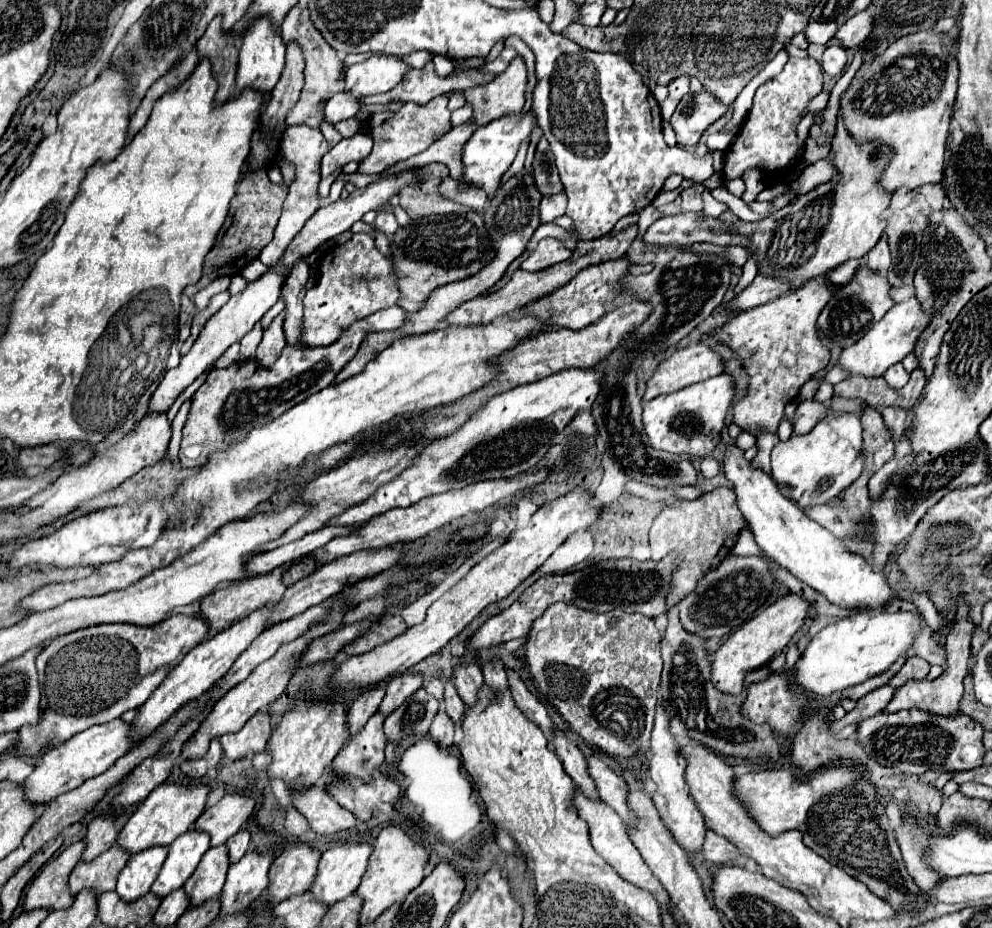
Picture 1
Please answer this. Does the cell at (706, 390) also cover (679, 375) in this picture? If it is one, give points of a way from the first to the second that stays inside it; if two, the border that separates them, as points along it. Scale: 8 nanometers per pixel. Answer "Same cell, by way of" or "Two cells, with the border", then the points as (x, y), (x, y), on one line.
Two cells, with the border (643, 403), (652, 401), (659, 397), (659, 395), (674, 393), (683, 387), (712, 379), (724, 373)

